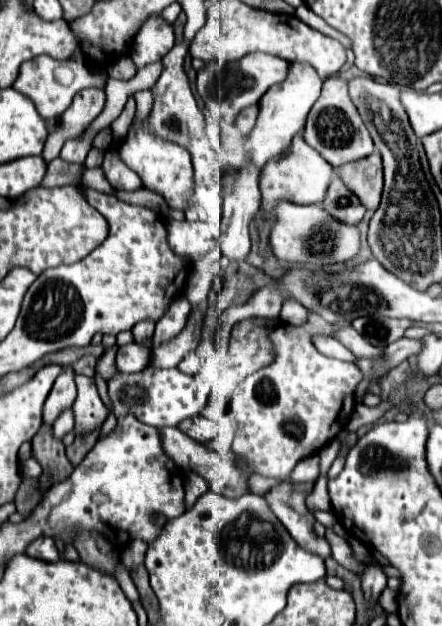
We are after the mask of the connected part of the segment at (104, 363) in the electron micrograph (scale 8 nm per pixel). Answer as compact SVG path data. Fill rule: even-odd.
M116 345L112 349L108 349L100 359L98 359L98 365L96 365L96 373L102 377L102 379L110 379L112 375L118 373L116 365L114 365L114 351L116 351Z

